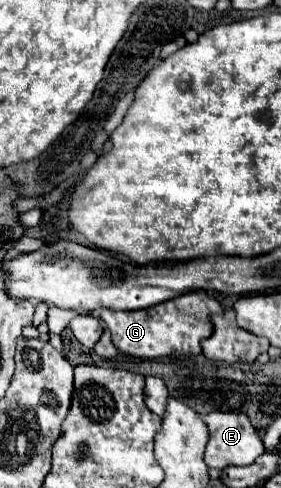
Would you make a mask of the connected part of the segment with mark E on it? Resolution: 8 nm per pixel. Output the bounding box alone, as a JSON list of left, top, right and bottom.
[201,413,265,469]

